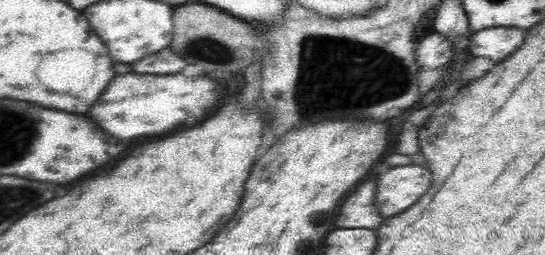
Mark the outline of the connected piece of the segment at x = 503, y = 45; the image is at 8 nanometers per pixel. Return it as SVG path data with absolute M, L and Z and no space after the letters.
M499 26L479 31L469 37L469 52L475 57L489 58L493 62L501 62L513 54L525 40L525 32L521 28Z

